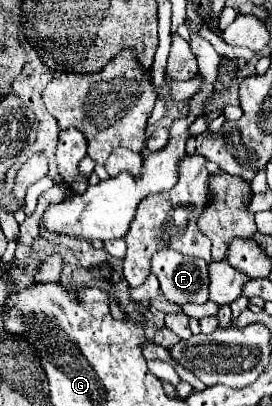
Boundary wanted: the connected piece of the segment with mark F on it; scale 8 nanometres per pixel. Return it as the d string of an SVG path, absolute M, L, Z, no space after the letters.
M163 249L153 255L153 273L161 283L163 295L171 303L205 303L209 289L207 263L197 257Z

